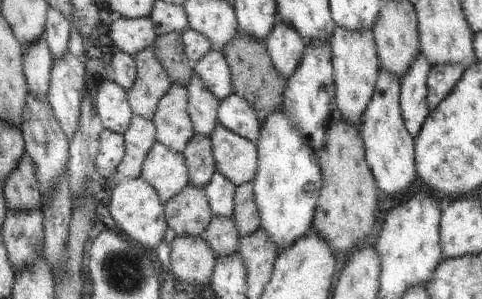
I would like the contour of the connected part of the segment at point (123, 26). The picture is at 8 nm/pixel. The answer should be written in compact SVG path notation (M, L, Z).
M119 17L112 22L109 36L115 51L121 50L133 57L145 48L154 48L159 38L151 17L138 19Z

